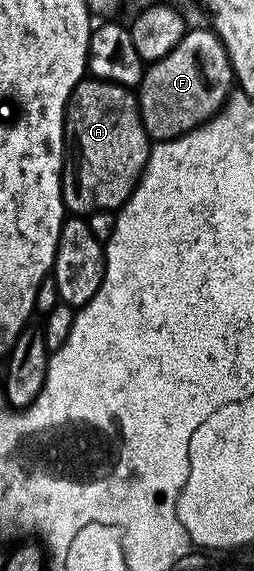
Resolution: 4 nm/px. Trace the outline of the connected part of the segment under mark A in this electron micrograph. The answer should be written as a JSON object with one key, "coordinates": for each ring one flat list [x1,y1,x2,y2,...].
{"coordinates":[[84,77,69,97,63,122,63,142,63,206,75,217,86,217,95,211,118,211,133,193,147,167,153,146,141,121,138,98,128,88,94,77]]}

